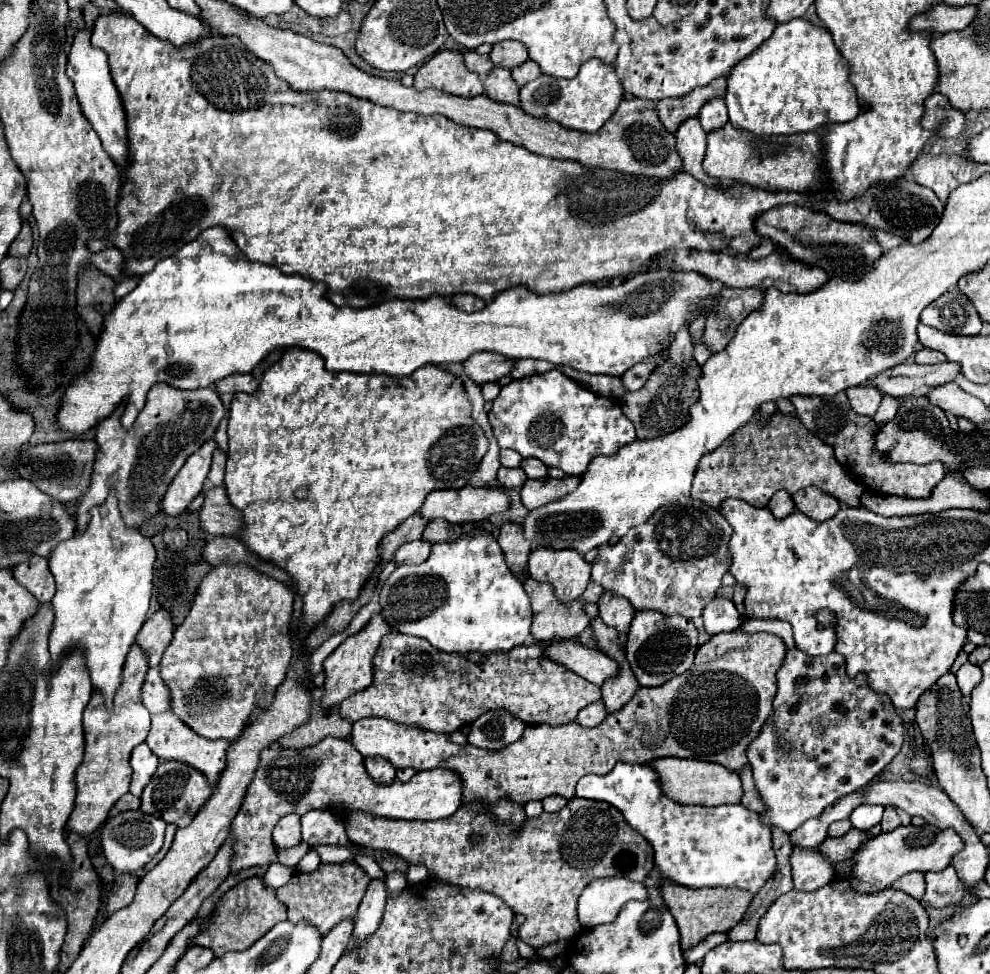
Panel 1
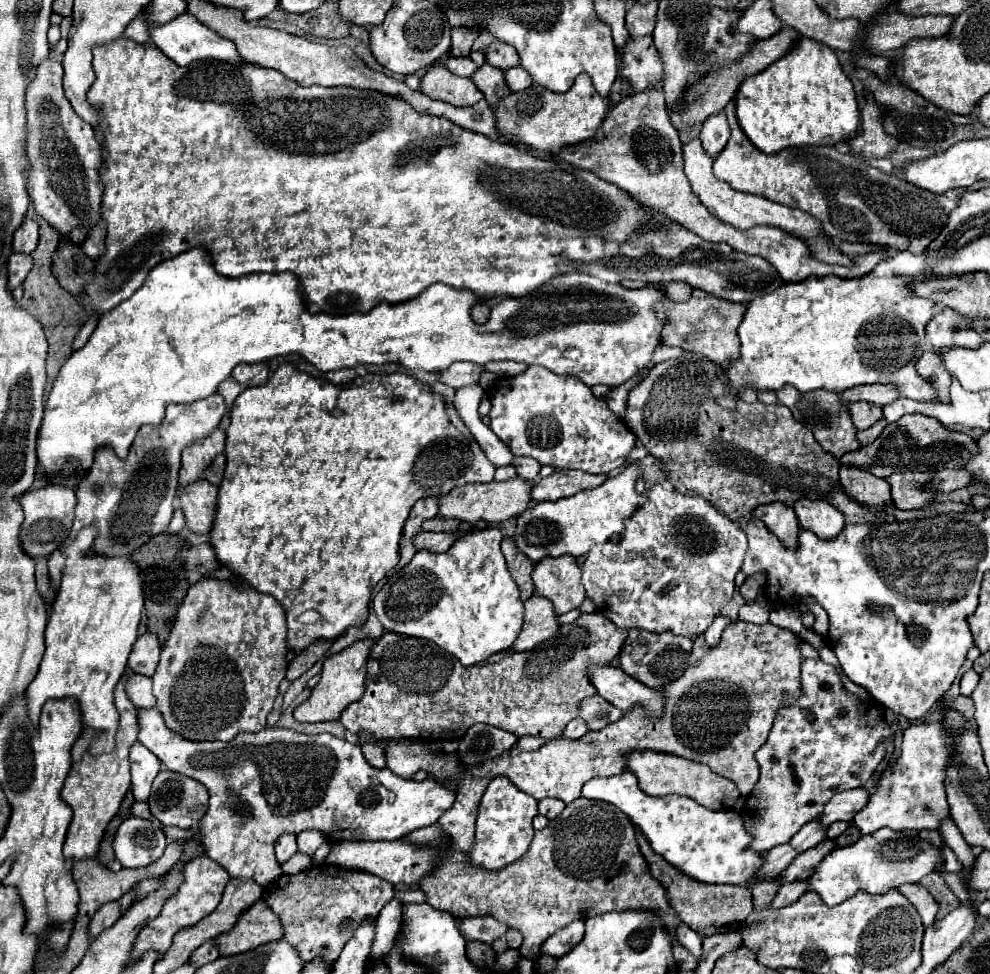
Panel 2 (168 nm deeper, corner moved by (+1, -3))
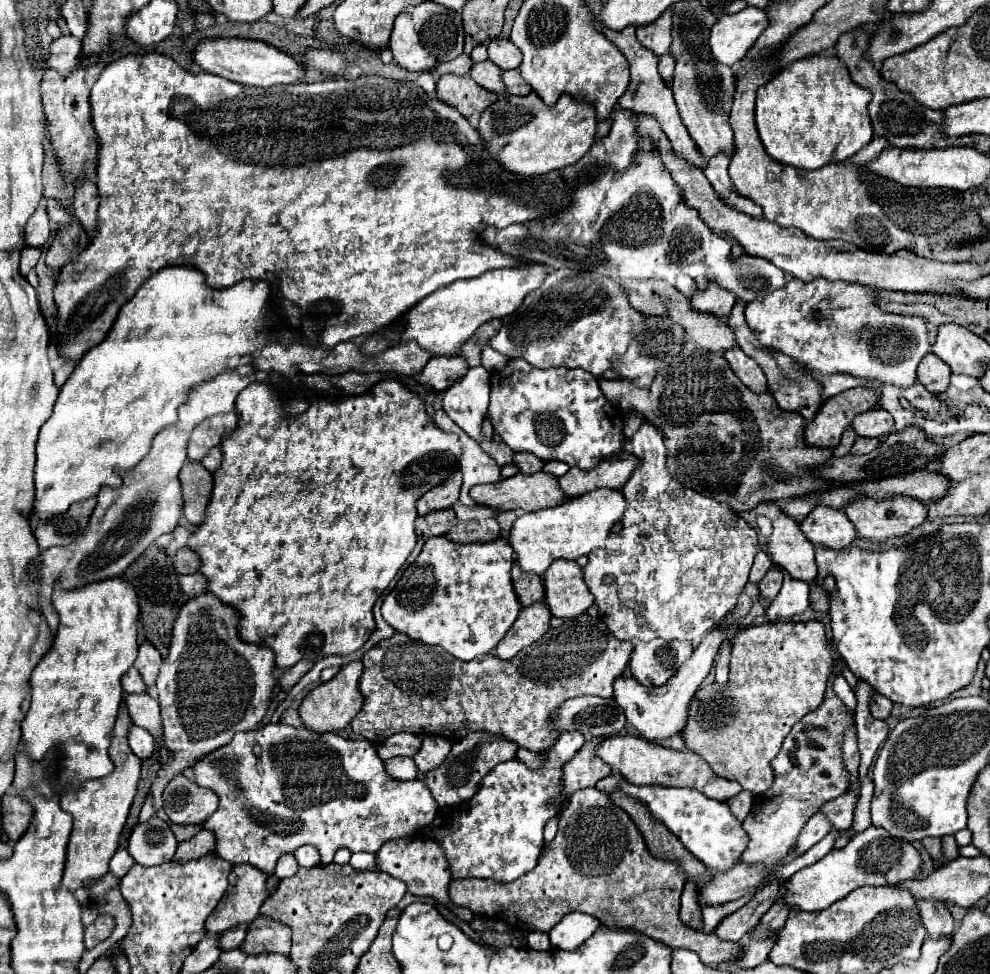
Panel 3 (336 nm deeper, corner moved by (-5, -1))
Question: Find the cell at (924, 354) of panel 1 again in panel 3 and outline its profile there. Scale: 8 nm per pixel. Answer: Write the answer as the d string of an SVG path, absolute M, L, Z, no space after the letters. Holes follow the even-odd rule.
M926 354L918 366L918 382L928 390L928 392L944 392L948 388L950 382L950 374L952 370L940 360L936 358L936 354Z

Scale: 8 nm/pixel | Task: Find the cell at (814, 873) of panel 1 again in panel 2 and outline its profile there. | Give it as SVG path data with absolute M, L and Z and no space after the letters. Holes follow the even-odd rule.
M794 880L794 882L788 882L780 888L776 900L772 902L772 908L782 908L782 906L788 906L792 904L796 898L800 898L804 892L808 892L808 880Z

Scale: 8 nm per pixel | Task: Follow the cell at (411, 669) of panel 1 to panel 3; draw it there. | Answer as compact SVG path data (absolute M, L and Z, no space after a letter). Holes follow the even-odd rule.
M588 614L566 620L560 628L548 630L538 642L506 662L494 654L486 654L472 662L458 662L456 658L450 660L450 654L446 654L442 648L414 642L396 632L392 638L370 648L362 658L364 672L360 676L360 692L364 696L364 704L350 726L356 734L364 736L372 744L380 744L398 732L410 732L418 736L422 736L422 732L436 734L456 742L468 732L488 730L518 744L520 748L528 748L530 752L544 752L558 738L550 730L550 714L554 714L554 710L558 710L558 706L568 698L586 694L612 698L614 680L620 678L628 668L630 654L630 642L618 642L600 618L592 618Z

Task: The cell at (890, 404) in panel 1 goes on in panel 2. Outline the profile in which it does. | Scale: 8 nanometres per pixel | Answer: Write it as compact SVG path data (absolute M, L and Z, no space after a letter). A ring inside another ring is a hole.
M880 418L874 426L870 426L870 428L866 428L866 430L860 430L860 432L858 432L858 440L860 440L860 444L866 446L866 444L874 442L874 440L880 436L880 432L884 430L886 424L888 424L888 422L886 422L884 418Z

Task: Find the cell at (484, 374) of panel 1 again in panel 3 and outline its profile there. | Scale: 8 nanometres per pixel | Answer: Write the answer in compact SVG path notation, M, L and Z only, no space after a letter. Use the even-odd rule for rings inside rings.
M434 356L428 360L424 370L418 376L420 384L430 386L436 392L444 392L452 386L462 374L466 374L468 366L462 362L462 356Z

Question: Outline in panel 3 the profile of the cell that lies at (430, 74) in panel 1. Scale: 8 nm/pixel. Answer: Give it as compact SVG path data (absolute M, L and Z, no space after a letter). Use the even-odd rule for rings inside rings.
M446 74L438 80L436 96L444 104L456 108L464 118L470 118L474 112L484 112L498 100L498 94L484 90L470 76L452 74Z

